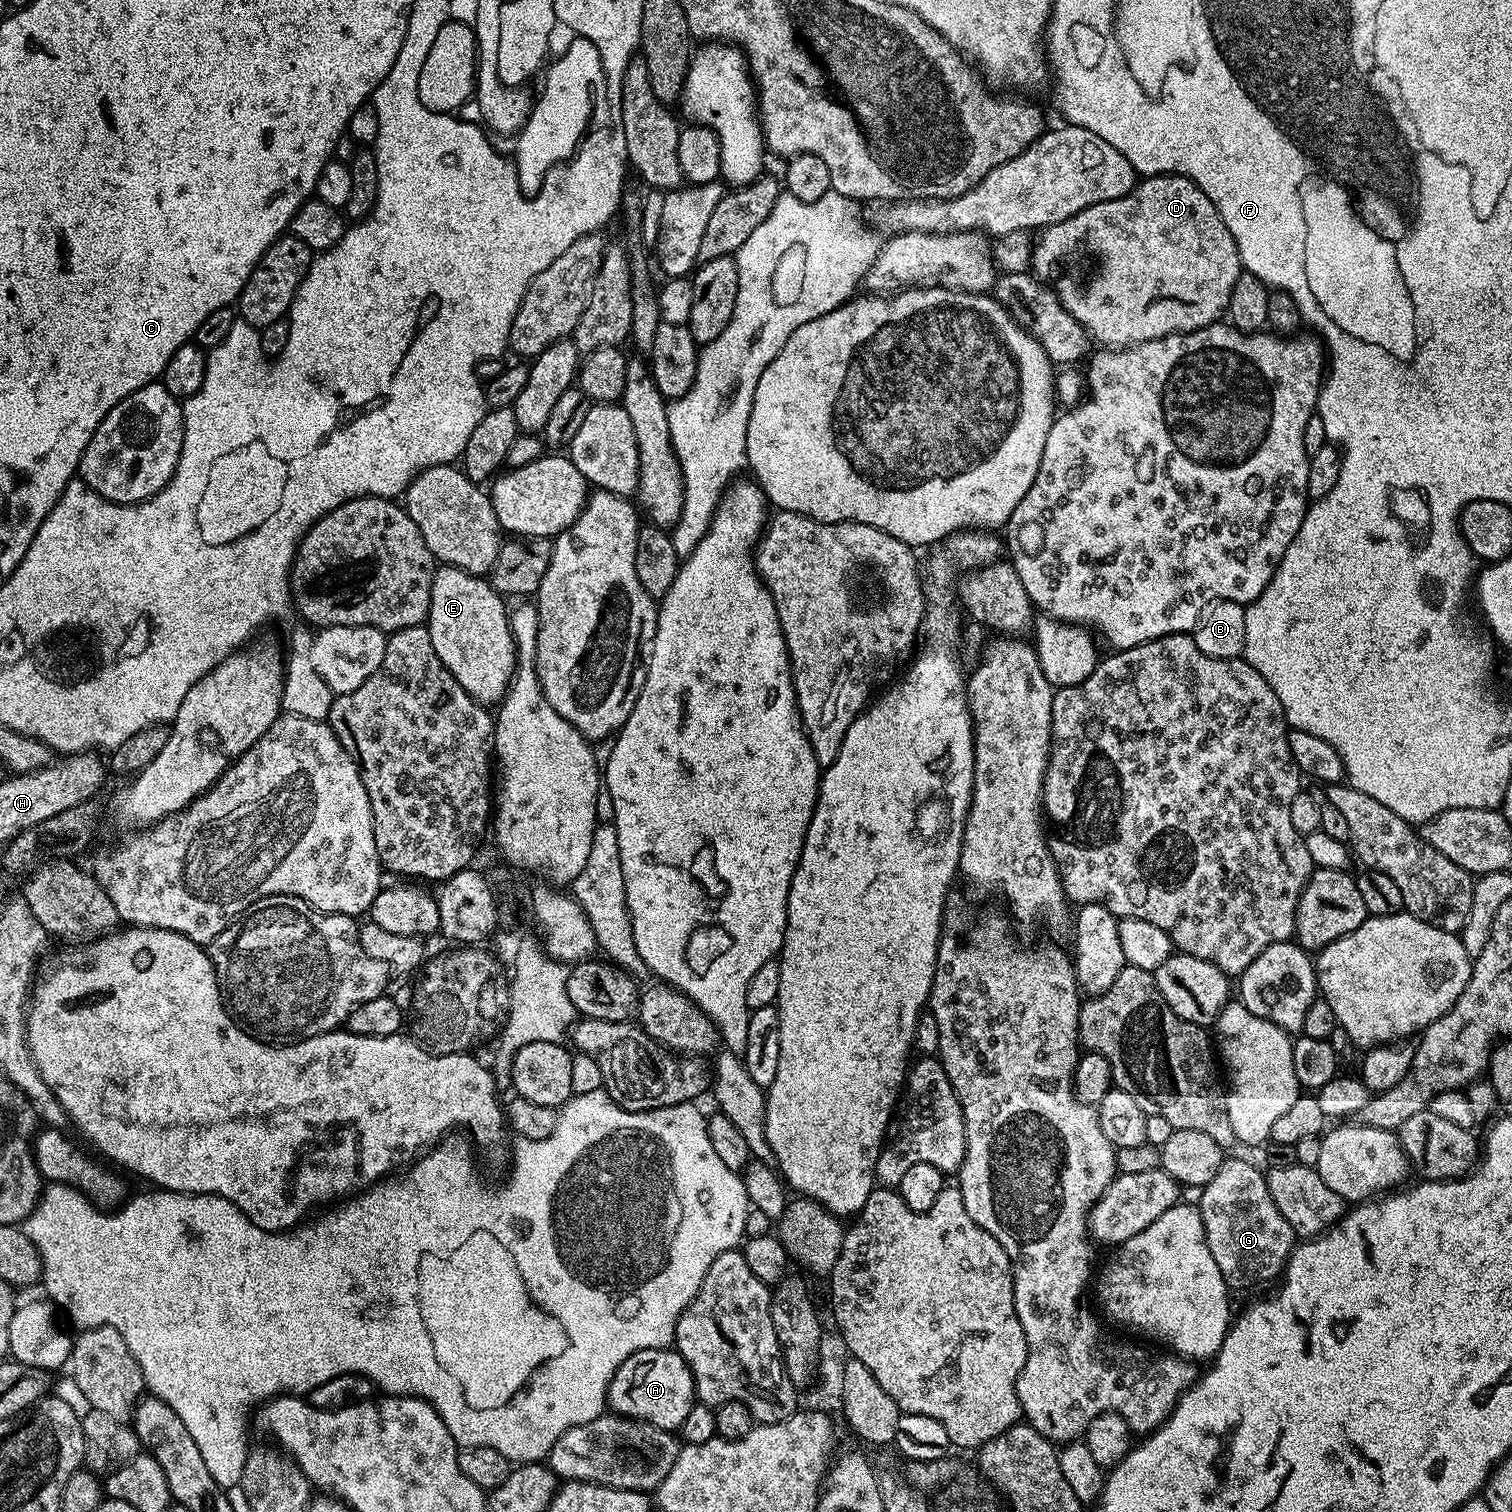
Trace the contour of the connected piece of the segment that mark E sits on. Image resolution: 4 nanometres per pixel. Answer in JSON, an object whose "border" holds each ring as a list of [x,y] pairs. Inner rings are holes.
{"border":[[[437,567],[432,579],[430,610],[426,621],[430,642],[434,642],[434,654],[438,654],[438,658],[442,658],[442,666],[454,674],[458,686],[462,686],[470,698],[485,706],[499,705],[516,674],[516,643],[508,621],[510,608],[504,604],[507,604],[505,597],[494,591],[485,577],[471,576],[461,568]]]}

